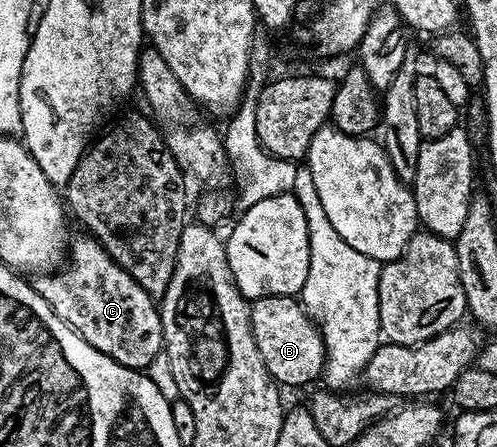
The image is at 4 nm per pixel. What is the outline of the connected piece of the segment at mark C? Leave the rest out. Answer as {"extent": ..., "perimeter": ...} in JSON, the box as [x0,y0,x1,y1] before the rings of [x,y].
{"extent":[32,236,165,370],"perimeter":[[[80,236],[74,241],[72,238],[63,267],[32,278],[33,289],[47,303],[47,307],[51,307],[51,311],[55,311],[55,315],[59,315],[59,319],[70,325],[83,340],[91,343],[95,351],[103,351],[103,355],[115,359],[115,363],[128,369],[148,370],[152,360],[163,351],[165,344],[158,302],[147,291],[143,291],[143,287],[139,287],[139,283],[135,283],[135,279],[131,279],[131,275],[127,275],[127,271],[123,271],[119,263],[115,263],[115,259],[105,254],[104,247],[95,238]]]}

